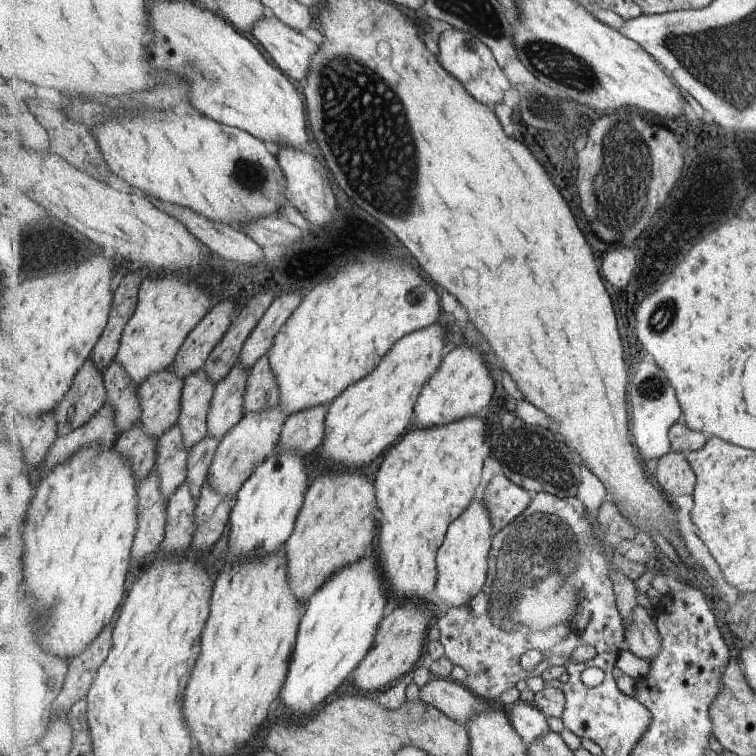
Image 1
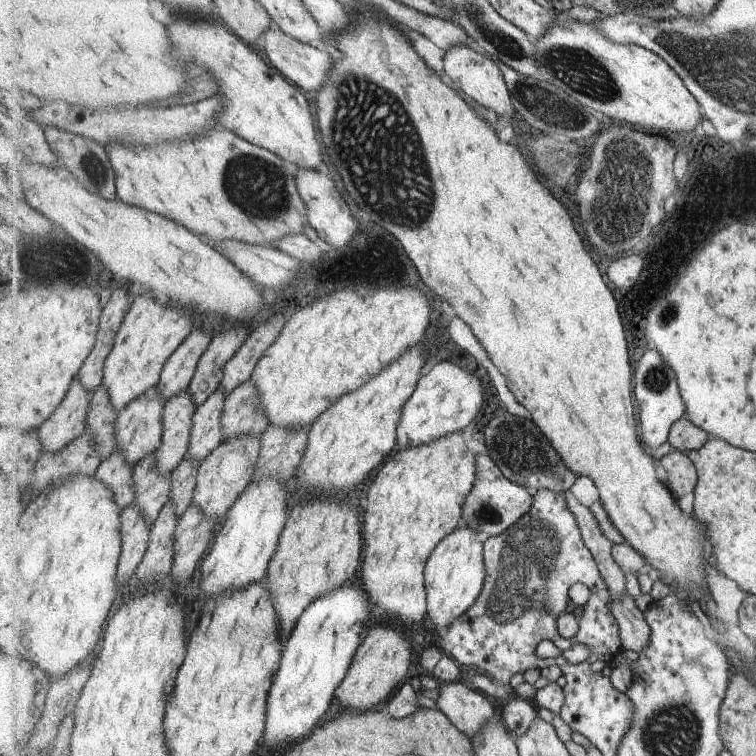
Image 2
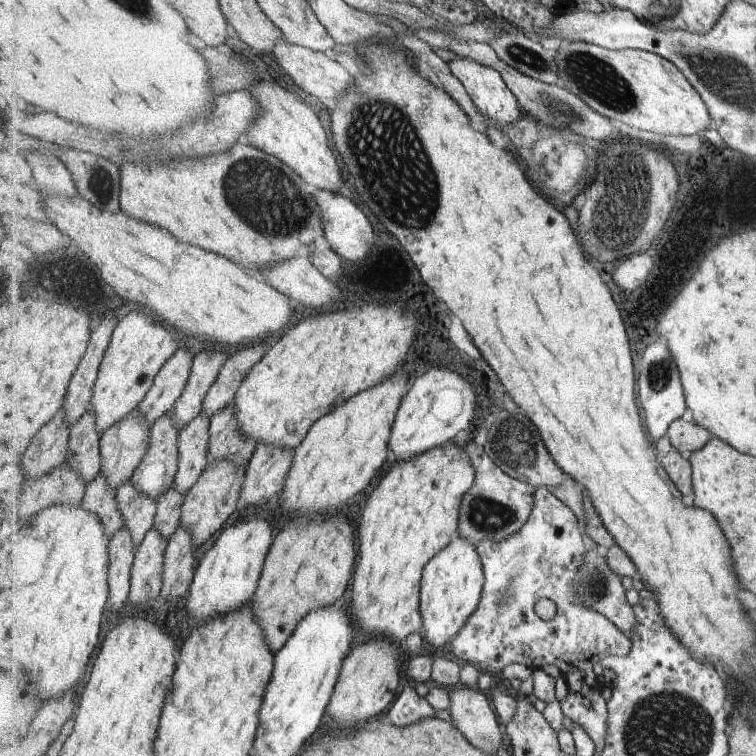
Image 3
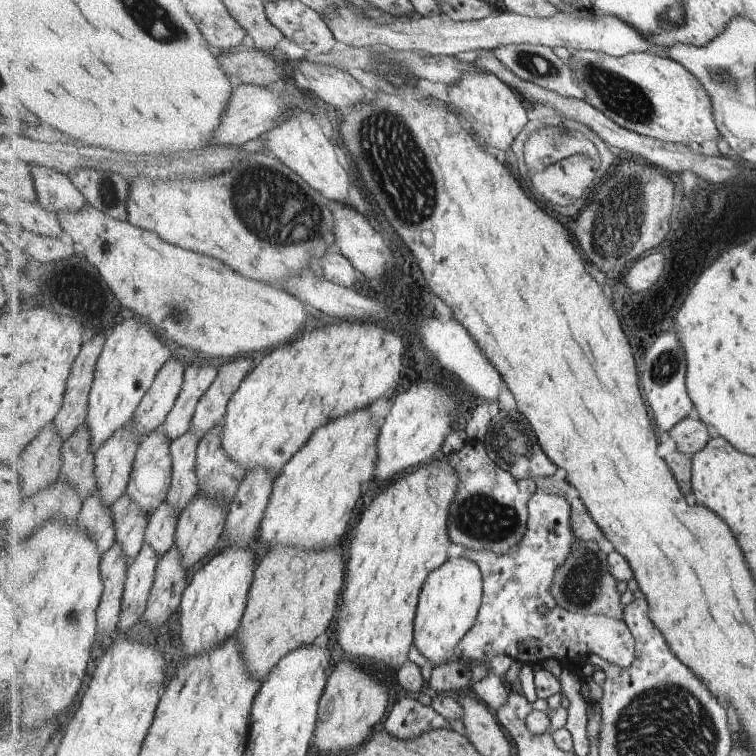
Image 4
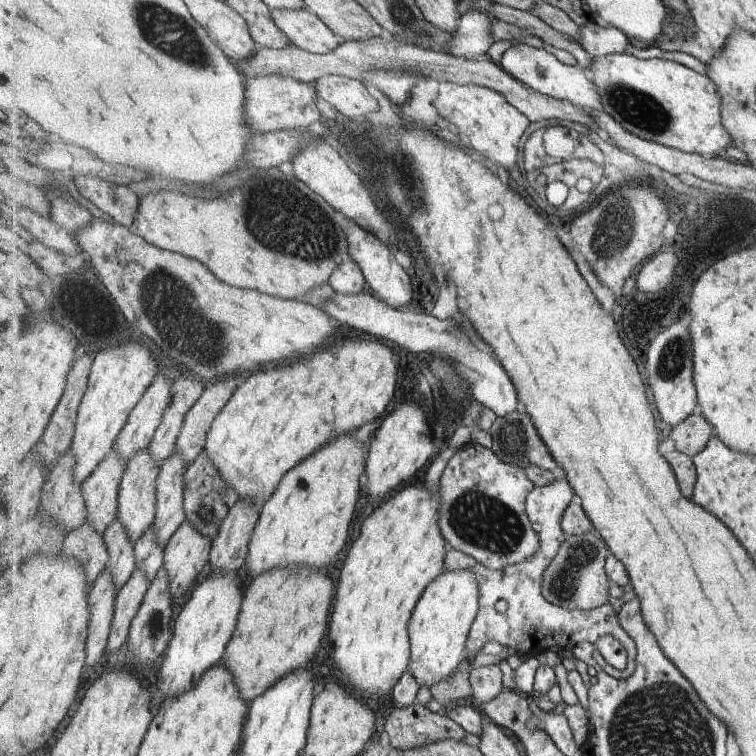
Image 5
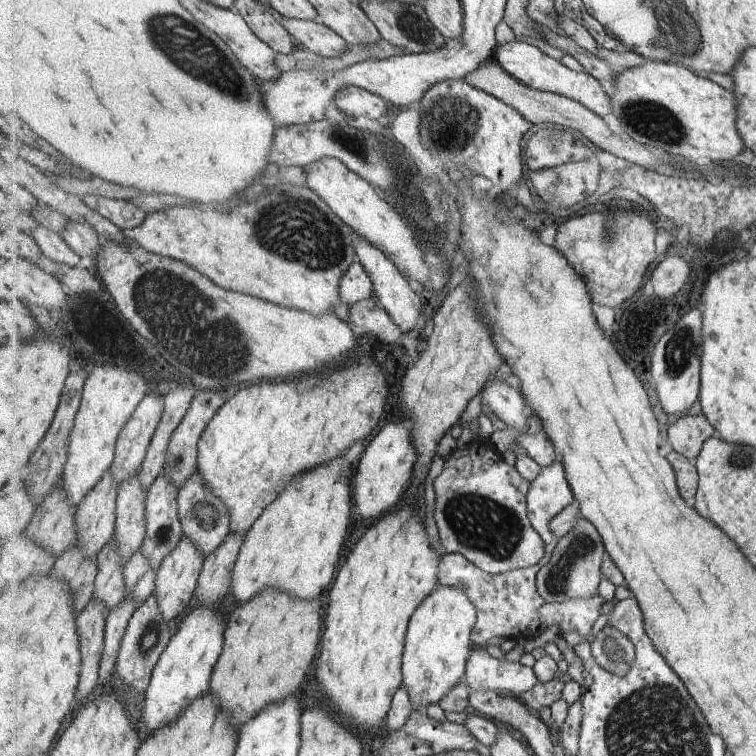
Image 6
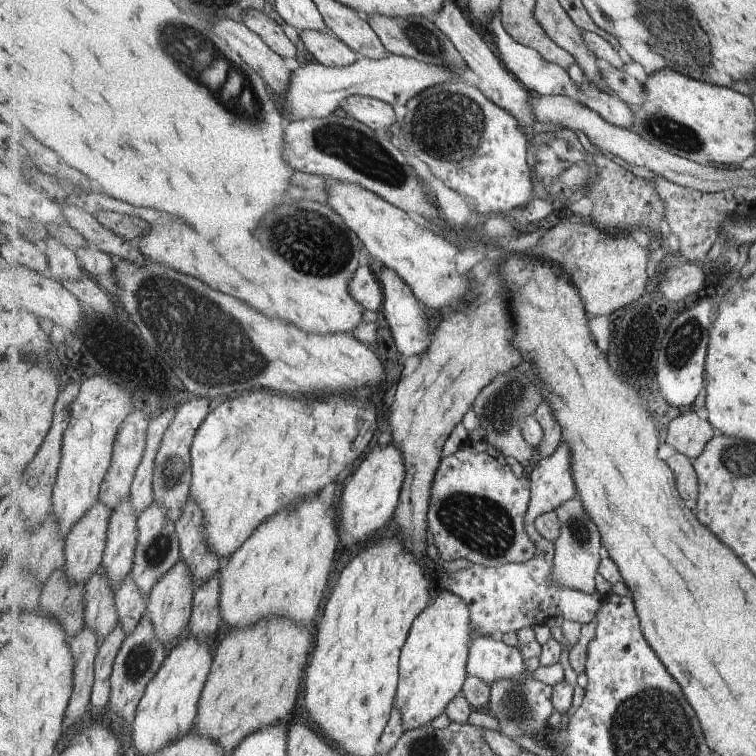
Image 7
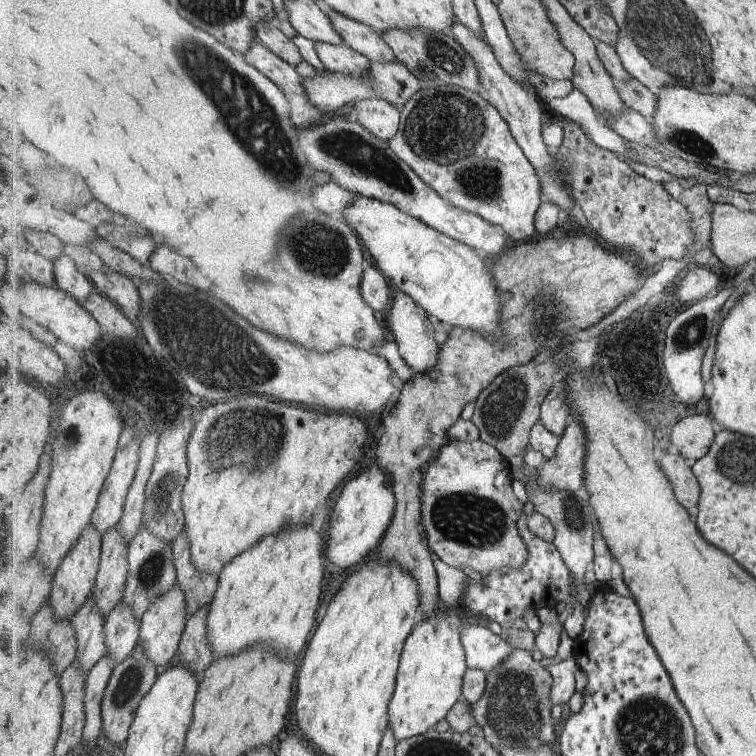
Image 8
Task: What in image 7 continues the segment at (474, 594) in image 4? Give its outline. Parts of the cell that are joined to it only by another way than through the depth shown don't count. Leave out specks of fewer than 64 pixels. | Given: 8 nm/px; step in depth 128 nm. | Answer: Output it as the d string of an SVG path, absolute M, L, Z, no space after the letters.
M438 589L427 609L413 622L408 641L400 658L400 685L395 705L403 714L404 728L415 730L431 724L441 714L446 714L449 704L464 689L468 680L468 660L472 649L472 611L464 598L447 589Z

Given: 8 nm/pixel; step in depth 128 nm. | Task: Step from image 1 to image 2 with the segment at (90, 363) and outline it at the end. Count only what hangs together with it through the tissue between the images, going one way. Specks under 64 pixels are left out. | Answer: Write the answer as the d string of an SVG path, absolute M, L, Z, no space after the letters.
M76 378L57 412L37 428L43 452L59 453L85 434L92 396Z

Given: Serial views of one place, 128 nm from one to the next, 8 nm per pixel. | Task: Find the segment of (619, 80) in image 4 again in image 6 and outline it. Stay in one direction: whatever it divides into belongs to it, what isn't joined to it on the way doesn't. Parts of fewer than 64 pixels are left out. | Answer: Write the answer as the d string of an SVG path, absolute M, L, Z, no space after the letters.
M647 60L641 66L616 69L611 104L623 130L637 142L697 162L709 158L728 162L745 148L737 130L737 97L717 82L697 76L691 69L664 60Z

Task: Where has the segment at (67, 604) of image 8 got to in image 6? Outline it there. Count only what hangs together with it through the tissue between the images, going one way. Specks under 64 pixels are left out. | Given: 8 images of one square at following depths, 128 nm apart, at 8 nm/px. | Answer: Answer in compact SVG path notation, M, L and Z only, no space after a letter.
M110 469L77 509L78 546L84 557L98 556L116 533L116 500L120 488Z

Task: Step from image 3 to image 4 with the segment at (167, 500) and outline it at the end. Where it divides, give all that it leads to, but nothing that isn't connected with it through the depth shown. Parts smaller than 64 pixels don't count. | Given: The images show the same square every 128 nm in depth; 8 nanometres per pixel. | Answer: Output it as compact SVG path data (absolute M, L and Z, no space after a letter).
M163 502L150 517L145 544L153 546L159 558L165 556L173 548L179 519L179 510L173 508L169 502Z

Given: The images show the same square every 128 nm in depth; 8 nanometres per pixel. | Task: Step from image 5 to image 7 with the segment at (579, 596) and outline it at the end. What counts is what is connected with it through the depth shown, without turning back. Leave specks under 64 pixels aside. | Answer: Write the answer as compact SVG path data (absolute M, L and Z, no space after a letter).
M579 496L566 502L560 509L556 510L559 514L562 528L562 536L556 540L556 553L553 564L553 580L555 589L560 592L578 590L585 594L595 595L597 582L595 576L600 573L602 536L597 523L589 518L588 511L583 506L583 501Z

